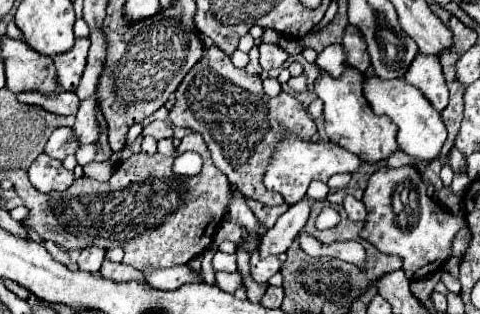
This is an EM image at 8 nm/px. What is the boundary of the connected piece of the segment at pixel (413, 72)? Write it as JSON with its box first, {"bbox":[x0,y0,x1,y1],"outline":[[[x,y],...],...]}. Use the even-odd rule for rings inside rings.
{"bbox":[405,53,449,111],"outline":[[[417,53],[413,65],[405,73],[405,81],[417,87],[437,111],[445,109],[449,101],[449,91],[441,73],[439,57],[425,57],[423,53]]]}

